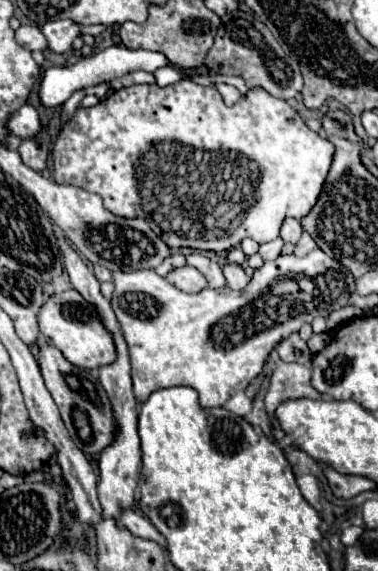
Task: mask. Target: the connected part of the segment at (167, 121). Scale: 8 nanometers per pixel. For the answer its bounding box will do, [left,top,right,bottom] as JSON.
[54,79,334,251]

